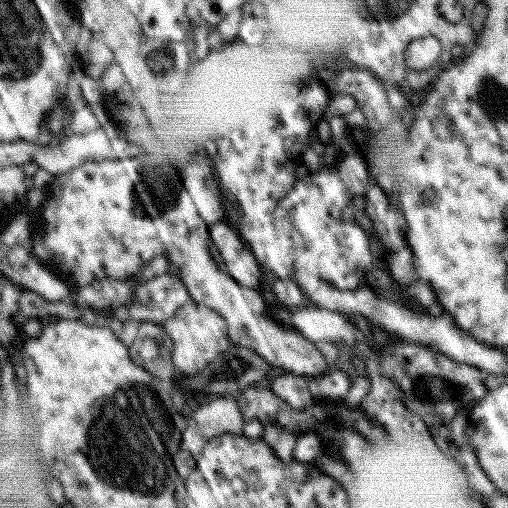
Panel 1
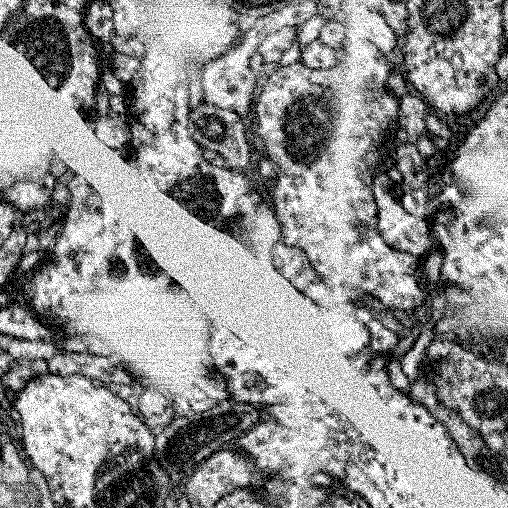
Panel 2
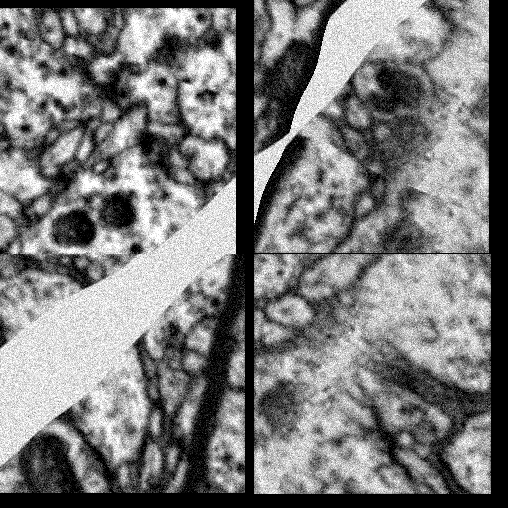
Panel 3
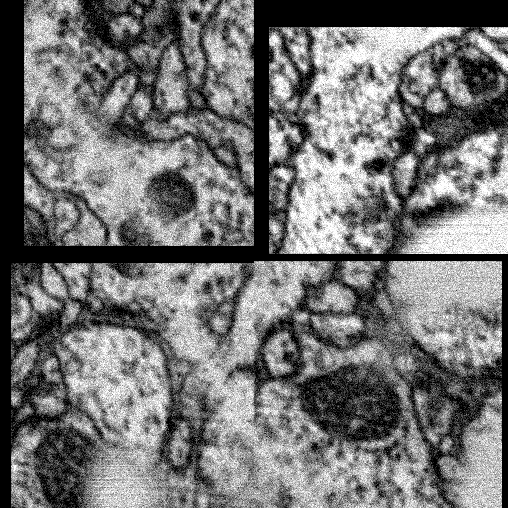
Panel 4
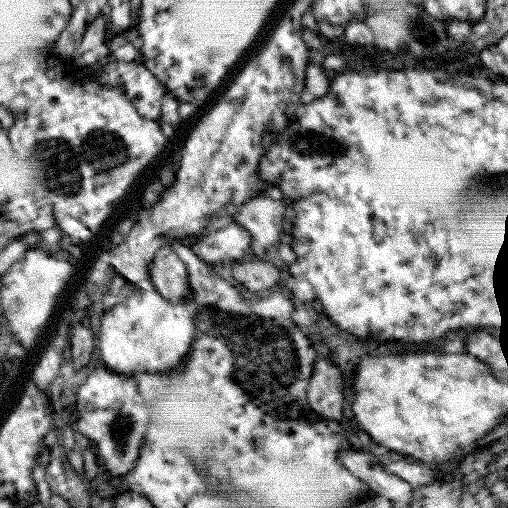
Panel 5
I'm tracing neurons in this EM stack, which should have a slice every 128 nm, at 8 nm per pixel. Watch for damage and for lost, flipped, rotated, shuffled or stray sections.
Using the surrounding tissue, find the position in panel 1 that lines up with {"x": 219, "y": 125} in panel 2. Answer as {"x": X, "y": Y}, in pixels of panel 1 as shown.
{"x": 163, "y": 75}

